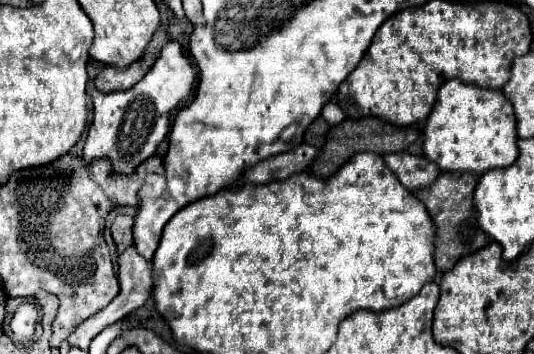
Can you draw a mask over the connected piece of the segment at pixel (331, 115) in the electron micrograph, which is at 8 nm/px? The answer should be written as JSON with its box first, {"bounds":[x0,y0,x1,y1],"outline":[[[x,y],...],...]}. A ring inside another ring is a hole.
{"bounds":[322,102,346,126],"outline":[[[328,102],[328,104],[324,106],[324,110],[322,110],[322,116],[324,116],[326,122],[330,122],[332,126],[344,122],[344,118],[346,118],[344,112],[342,112],[342,108],[340,108],[336,102]]]}

